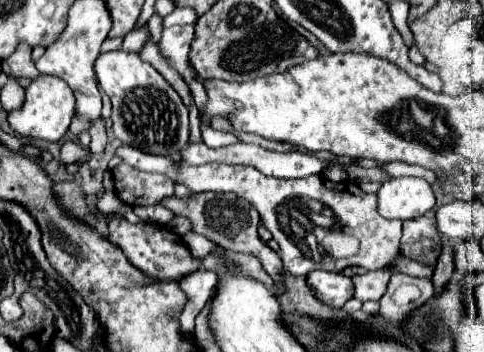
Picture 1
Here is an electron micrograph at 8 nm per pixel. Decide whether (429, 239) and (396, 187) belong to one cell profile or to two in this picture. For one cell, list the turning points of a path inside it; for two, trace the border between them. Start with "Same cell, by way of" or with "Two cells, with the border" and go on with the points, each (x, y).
Two cells, with the border (402, 221), (418, 218), (419, 216), (424, 216), (426, 213), (432, 212)

